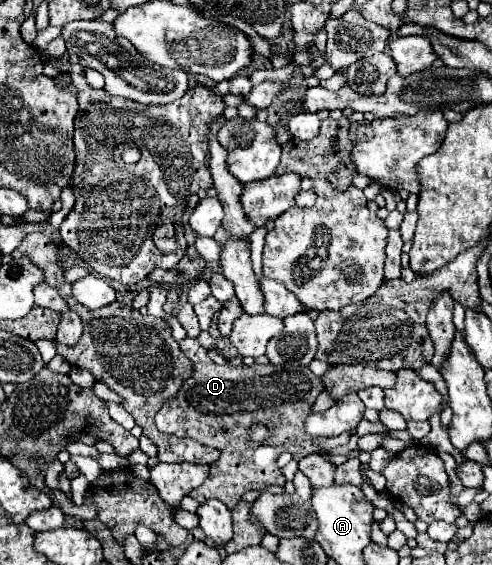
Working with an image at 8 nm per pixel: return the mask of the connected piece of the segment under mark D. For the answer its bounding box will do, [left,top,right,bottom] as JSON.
[156,338,350,510]

